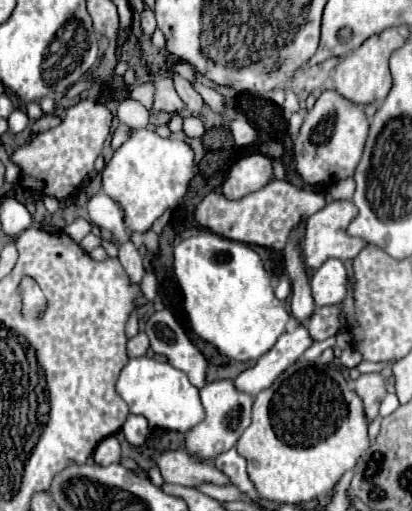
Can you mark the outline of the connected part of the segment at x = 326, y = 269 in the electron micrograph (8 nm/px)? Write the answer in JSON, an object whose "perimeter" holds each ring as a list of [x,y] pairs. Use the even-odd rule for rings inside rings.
{"perimeter":[[[329,258],[311,278],[311,292],[317,306],[339,304],[347,296],[347,268],[341,260]]]}

